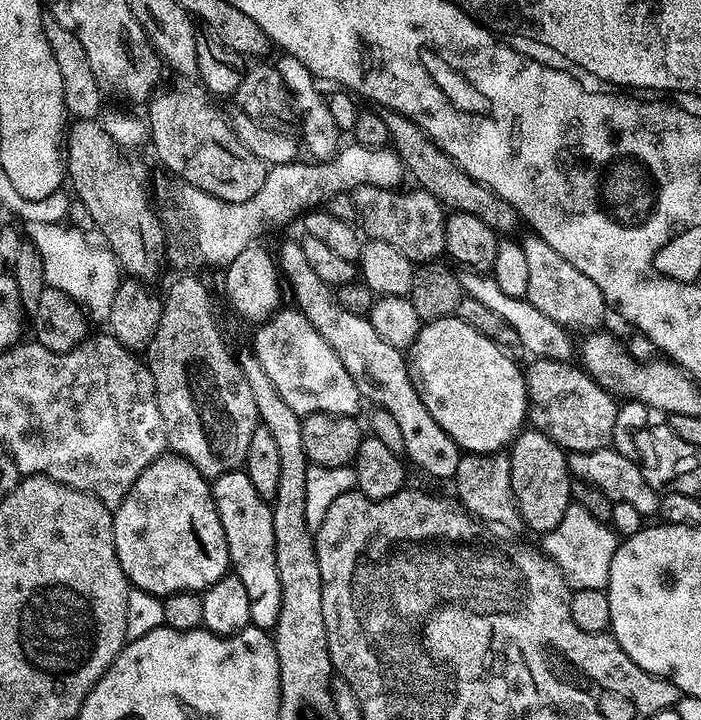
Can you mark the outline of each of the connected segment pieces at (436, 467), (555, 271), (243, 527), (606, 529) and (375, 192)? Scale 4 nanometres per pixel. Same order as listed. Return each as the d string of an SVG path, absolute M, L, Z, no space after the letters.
M295 239L288 240L281 246L278 267L287 291L289 288L296 299L295 307L310 322L310 326L314 326L314 330L318 330L318 334L322 334L322 338L330 342L342 366L346 366L346 374L354 378L354 386L358 386L361 397L367 403L369 400L377 409L389 411L391 417L398 422L407 459L412 459L426 475L451 481L458 470L462 449L454 442L454 438L450 438L450 434L446 434L446 430L442 430L442 426L438 426L438 422L434 422L430 410L426 410L412 381L405 353L390 346L390 342L385 342L366 316L350 314L350 310L342 306L337 289L318 278L310 262L306 262L302 246Z
M535 234L529 237L529 240L523 241L526 271L530 273L526 299L538 306L538 310L542 310L546 318L554 318L554 322L558 322L558 326L563 328L577 328L580 334L592 334L603 329L604 315L609 315L610 309L604 301L602 290L598 290L598 286L594 286L594 282L590 282L590 278L586 278L586 274L578 270L578 266L570 266L570 262L566 262L566 258L562 258L562 254L554 250L554 246L550 246Z
M243 470L227 472L211 481L212 497L226 534L231 571L242 578L250 598L251 627L275 629L282 606L282 586L278 582L278 562L274 554L274 518L269 501L254 490L254 482Z
M575 502L568 505L566 514L554 530L543 533L542 551L562 570L573 589L602 588L607 589L610 578L610 562L616 553L618 537L605 521L594 518L590 510L586 510Z
M362 186L357 188L354 193L356 202L356 210L359 221L363 224L363 231L367 233L373 240L381 240L382 242L390 242L390 246L394 246L394 250L402 250L402 254L406 254L406 258L415 262L417 265L423 266L429 262L436 262L445 255L446 244L446 209L443 204L439 204L436 199L423 190L415 190L416 192L404 192L405 190L397 190L394 188L375 188L374 186Z

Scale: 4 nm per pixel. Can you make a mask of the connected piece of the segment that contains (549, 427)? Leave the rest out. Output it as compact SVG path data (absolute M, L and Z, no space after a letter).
M537 359L531 363L524 372L531 427L546 433L568 452L593 452L609 447L618 407L617 401L612 401L613 393L596 383L587 371L571 368L571 363Z

